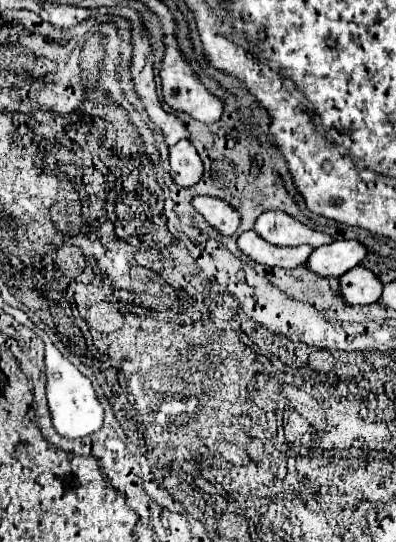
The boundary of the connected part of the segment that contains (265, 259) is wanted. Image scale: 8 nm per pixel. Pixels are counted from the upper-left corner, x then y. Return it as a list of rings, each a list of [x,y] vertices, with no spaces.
[[[245,231],[237,239],[239,249],[249,255],[253,261],[269,267],[297,267],[307,263],[307,257],[313,253],[315,247],[299,245],[299,247],[277,247],[263,237],[257,237],[255,231]]]

